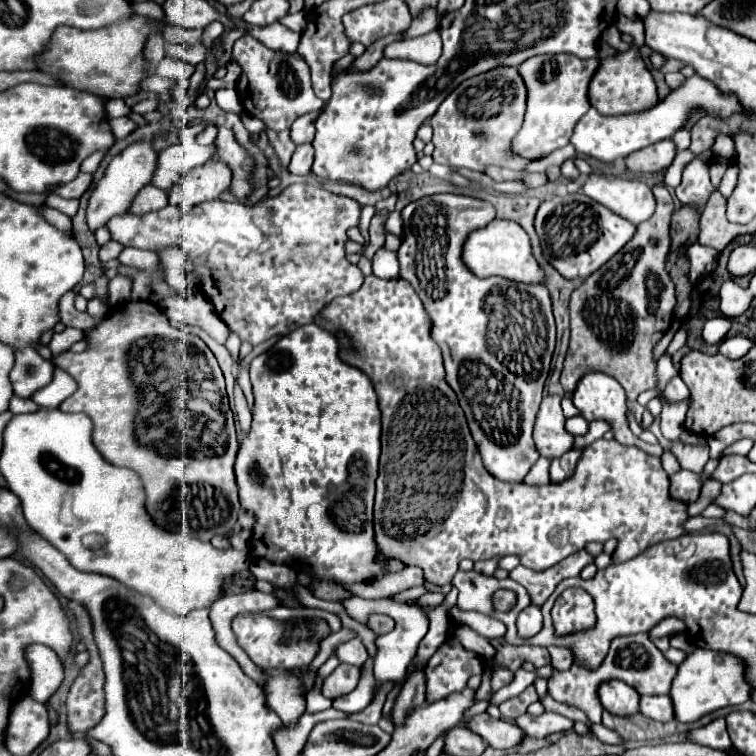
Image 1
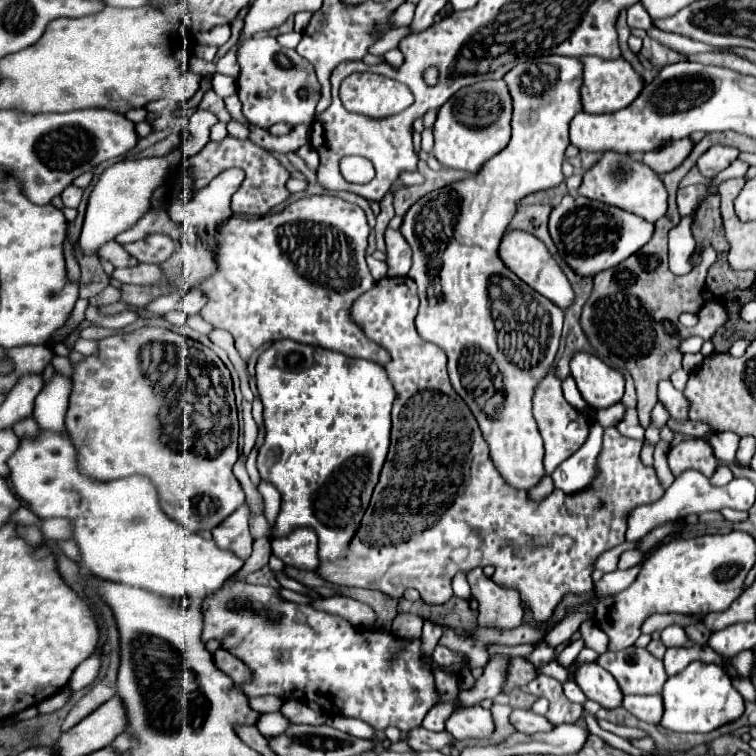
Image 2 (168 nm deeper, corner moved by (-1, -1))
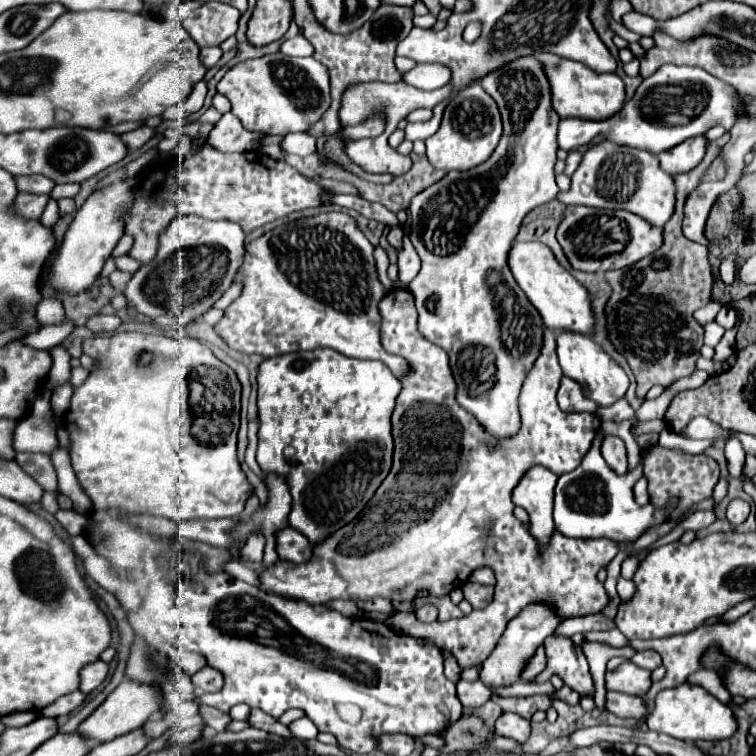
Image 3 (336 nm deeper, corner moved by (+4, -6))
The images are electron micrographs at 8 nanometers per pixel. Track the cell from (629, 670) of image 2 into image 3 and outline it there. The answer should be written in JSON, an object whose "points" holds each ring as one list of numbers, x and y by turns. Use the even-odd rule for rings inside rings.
{"points":[[631,661,621,663,617,669,607,671,607,691,621,691,629,695,645,695,651,685,651,673,647,669,637,667]]}

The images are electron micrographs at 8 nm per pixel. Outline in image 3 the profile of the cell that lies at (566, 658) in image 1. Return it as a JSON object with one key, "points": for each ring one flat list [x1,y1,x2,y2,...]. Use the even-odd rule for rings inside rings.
{"points":[[683,683,673,689,665,689,657,695,657,705,653,707,651,715,647,717,647,727,657,733,665,733,669,737,681,739,681,741,719,741,727,739,737,731,737,721,727,705,717,701,713,695,709,695,703,687]]}

